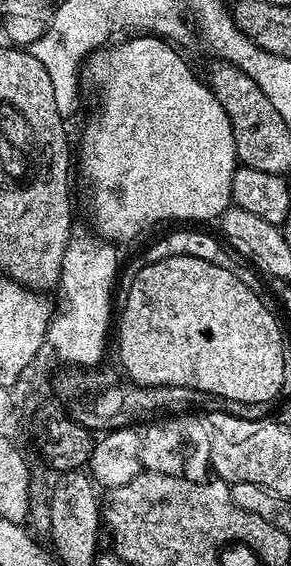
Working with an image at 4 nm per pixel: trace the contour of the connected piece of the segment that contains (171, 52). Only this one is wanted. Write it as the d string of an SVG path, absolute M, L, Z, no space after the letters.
M131 36L128 42L123 42L110 54L107 48L100 48L90 55L85 62L85 74L91 77L95 86L103 89L103 103L99 106L99 122L95 122L83 134L83 143L77 148L77 162L83 165L87 178L91 181L91 190L95 193L95 227L94 233L100 239L110 240L112 243L127 242L135 238L146 226L155 226L158 222L167 224L207 224L210 218L218 219L227 207L232 205L231 185L233 172L237 169L235 145L233 144L233 128L229 124L229 116L225 116L225 108L217 100L210 85L203 82L187 67L187 62L179 58L179 54L172 43L158 36Z

